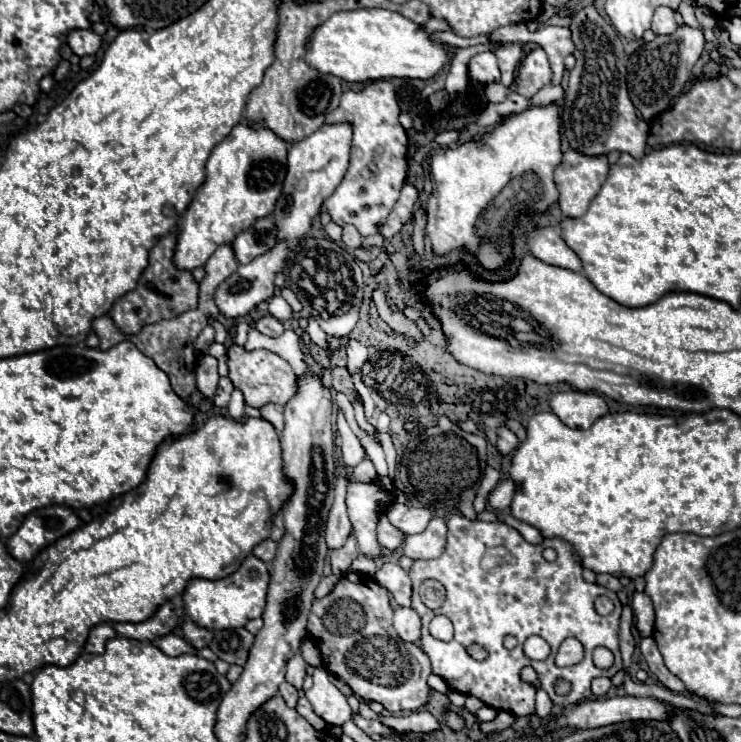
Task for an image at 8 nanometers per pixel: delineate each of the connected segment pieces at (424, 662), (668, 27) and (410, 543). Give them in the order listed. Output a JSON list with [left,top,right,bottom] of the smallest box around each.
[[307,572,431,714],[651,8,677,36],[403,518,447,560]]

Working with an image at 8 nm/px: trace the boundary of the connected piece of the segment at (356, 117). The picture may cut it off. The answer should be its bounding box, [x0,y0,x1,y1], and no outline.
[325,80,407,236]

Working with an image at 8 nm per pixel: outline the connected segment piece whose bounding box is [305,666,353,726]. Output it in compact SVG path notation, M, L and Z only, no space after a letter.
M319 666L313 670L313 686L305 692L307 700L313 704L315 714L321 716L329 726L345 724L351 720L351 706L347 698L341 694L341 690L331 682L329 672Z

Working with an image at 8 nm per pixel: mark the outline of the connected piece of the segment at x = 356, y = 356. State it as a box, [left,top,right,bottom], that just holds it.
[345,340,369,376]

